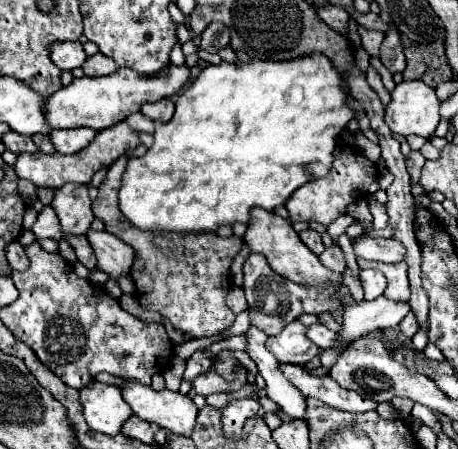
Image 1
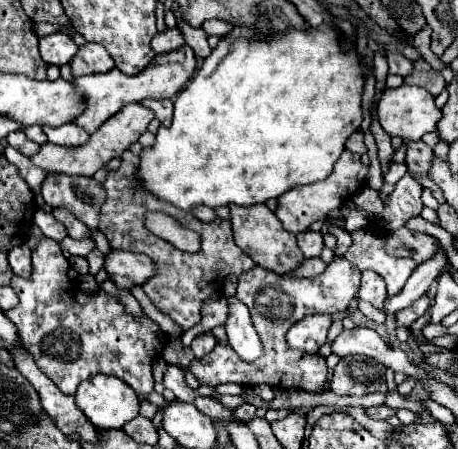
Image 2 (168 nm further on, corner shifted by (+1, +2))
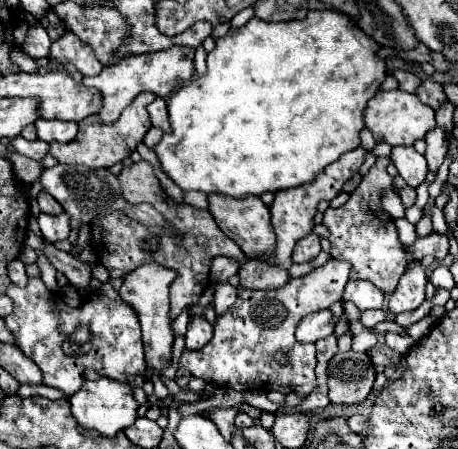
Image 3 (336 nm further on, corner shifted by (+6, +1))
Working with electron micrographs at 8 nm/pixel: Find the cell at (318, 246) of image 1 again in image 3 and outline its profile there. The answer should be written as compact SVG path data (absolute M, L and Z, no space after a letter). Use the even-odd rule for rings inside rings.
M311 232L311 234L307 234L305 238L301 238L301 240L295 244L293 262L311 262L319 252L321 252L319 236L317 236L315 232Z

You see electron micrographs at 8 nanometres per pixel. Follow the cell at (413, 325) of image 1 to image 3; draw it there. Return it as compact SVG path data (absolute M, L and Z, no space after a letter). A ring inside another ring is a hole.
M421 260L421 262L413 262L405 274L401 276L401 282L397 286L397 290L393 292L391 300L389 300L389 310L393 314L401 314L401 312L411 312L415 308L419 308L425 302L425 284L427 284L427 274L425 268L431 262Z

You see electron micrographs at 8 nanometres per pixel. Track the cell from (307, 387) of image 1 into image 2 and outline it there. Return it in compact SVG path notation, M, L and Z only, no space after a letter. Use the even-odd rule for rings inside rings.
M334 257L328 263L328 269L312 279L292 279L292 277L278 277L274 271L254 267L252 271L240 275L236 297L250 309L252 323L262 337L264 355L258 361L244 362L230 345L217 343L216 347L192 361L192 373L202 385L216 387L220 383L238 383L242 387L256 387L256 385L270 385L276 391L288 389L302 389L308 393L318 393L326 379L328 367L324 357L308 355L298 349L290 349L286 345L286 331L306 315L314 313L344 313L350 301L356 297L360 285L360 271L350 265L344 257Z

